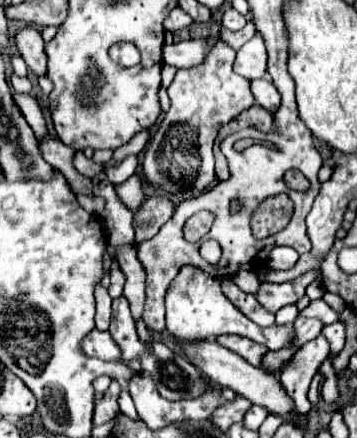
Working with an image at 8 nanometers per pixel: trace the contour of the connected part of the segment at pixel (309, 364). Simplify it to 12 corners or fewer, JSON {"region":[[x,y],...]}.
{"region":[[323,336],[301,346],[279,382],[299,414],[311,410],[311,378],[329,356]]}

